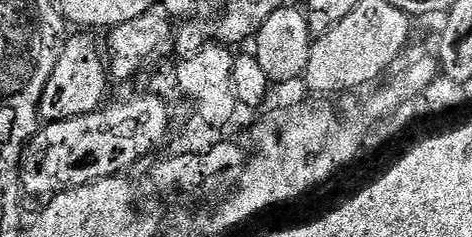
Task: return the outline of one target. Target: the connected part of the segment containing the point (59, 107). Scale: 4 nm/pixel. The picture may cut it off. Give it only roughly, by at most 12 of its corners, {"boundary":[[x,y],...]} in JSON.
{"boundary":[[91,34],[66,37],[40,121],[104,107],[109,68]]}

